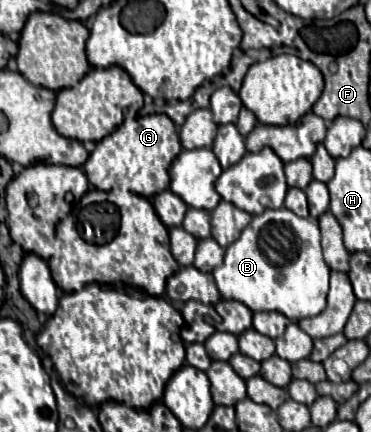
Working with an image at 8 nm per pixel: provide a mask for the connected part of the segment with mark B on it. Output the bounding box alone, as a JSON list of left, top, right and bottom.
[212,208,330,320]

